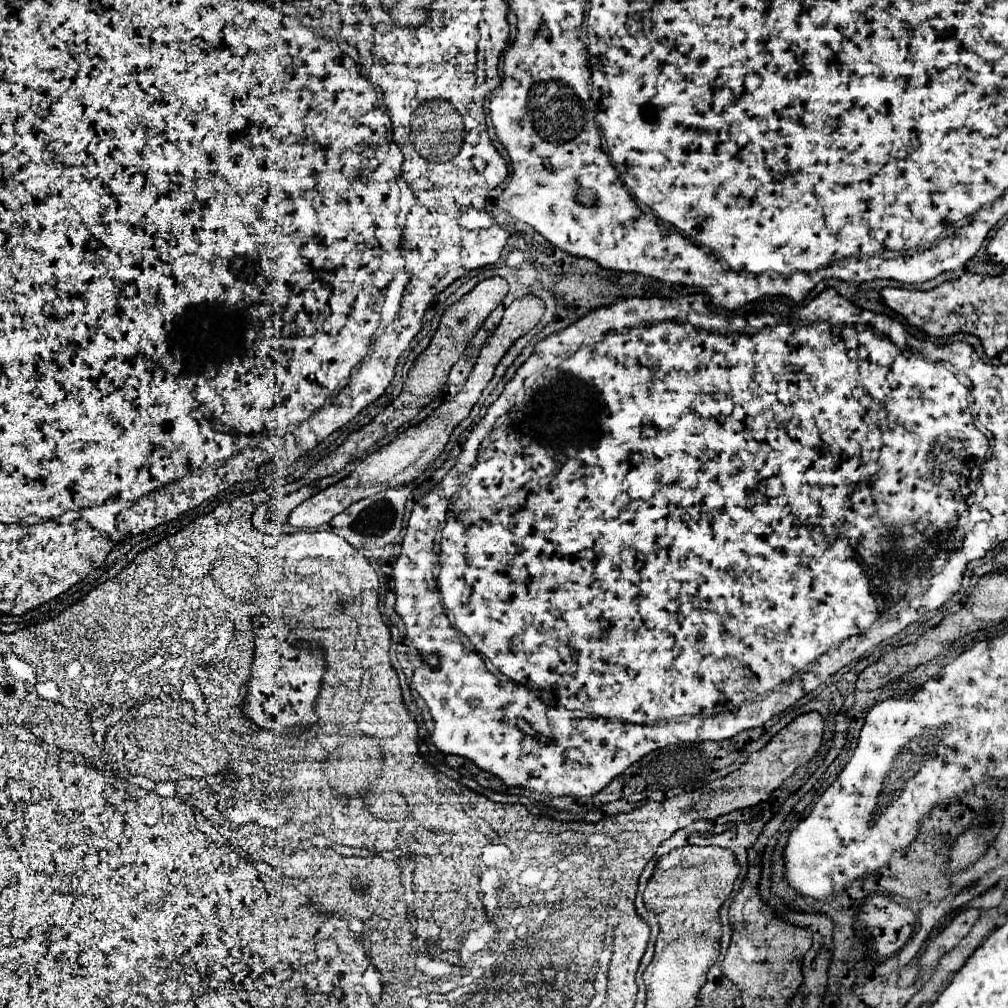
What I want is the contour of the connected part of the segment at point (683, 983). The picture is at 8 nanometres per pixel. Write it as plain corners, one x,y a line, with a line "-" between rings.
683,846
661,856
647,884
647,890
643,894
645,904
657,914
659,926
661,926
661,932
655,942
655,956
643,972
645,986
675,986
675,994
687,994
687,990
691,990
697,984
703,988
703,984
707,982
709,968
717,962
719,940
723,936
719,908
723,906
727,896
733,892
733,882
737,880
739,872
741,872
741,866
737,862
737,856
729,848

